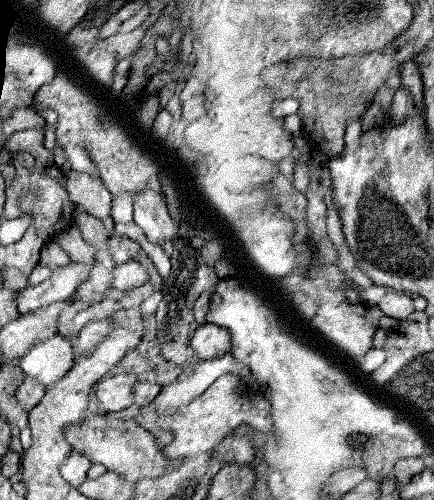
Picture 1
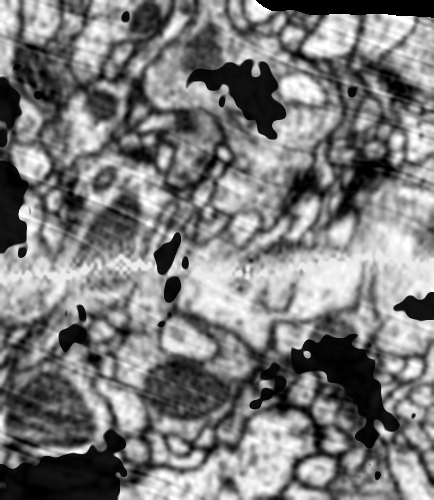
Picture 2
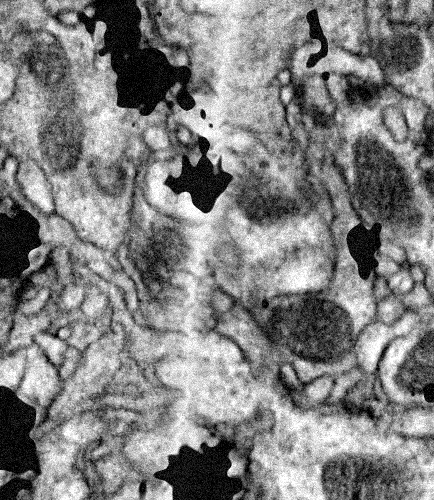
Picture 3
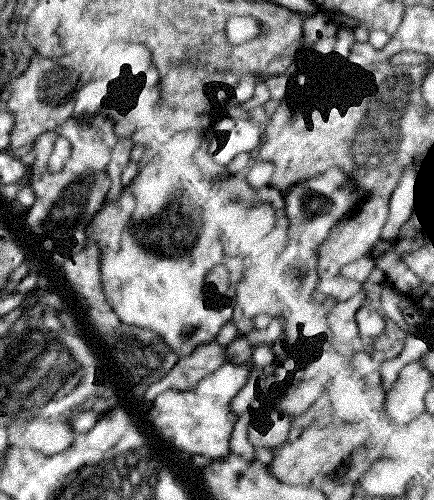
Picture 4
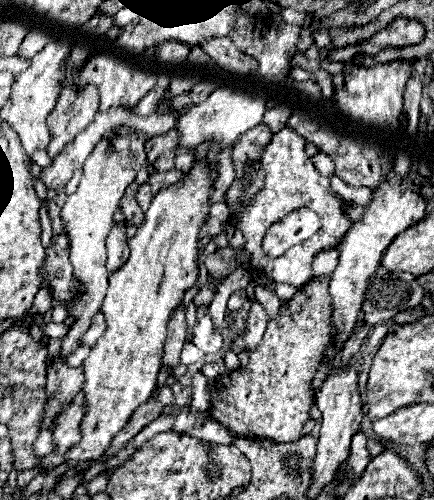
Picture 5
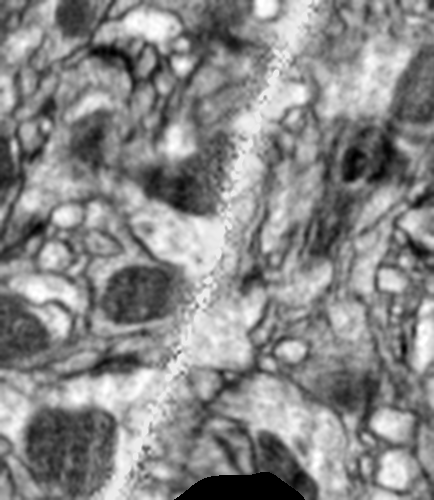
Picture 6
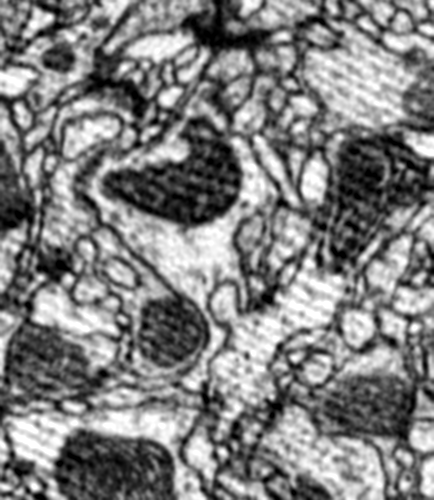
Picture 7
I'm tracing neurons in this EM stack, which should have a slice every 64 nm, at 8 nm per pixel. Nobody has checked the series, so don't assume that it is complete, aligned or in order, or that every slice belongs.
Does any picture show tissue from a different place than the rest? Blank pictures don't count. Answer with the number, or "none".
5

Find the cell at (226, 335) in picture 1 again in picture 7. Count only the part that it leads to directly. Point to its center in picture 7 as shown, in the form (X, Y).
(318, 367)

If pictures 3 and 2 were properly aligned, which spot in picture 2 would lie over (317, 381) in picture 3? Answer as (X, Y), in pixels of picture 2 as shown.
(180, 437)

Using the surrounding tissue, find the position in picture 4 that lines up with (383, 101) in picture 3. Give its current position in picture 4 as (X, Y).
(72, 133)

